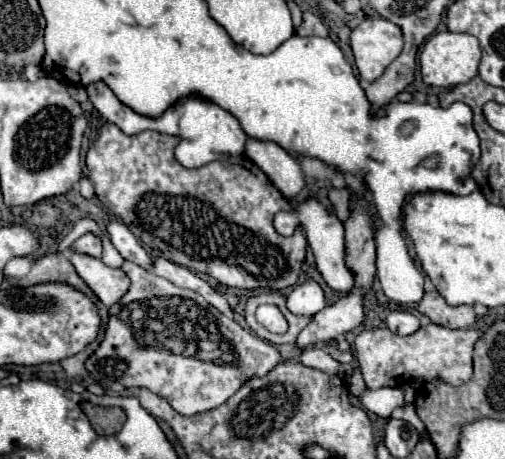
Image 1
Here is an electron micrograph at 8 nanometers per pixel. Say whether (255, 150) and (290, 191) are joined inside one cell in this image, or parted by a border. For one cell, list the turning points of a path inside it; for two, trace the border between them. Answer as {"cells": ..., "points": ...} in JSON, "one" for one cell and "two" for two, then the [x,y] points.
{"cells":"one","points":[[270,168]]}

